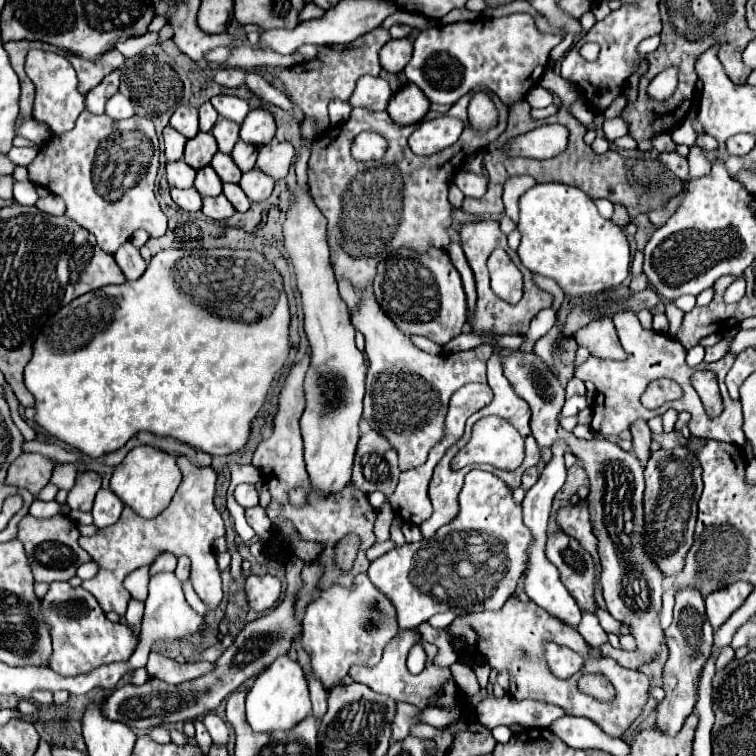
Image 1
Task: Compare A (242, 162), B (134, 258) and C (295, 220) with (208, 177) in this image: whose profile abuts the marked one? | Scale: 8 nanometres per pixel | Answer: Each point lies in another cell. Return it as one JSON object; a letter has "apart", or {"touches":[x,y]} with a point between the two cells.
{"A":"apart","B":"apart","C":"apart"}

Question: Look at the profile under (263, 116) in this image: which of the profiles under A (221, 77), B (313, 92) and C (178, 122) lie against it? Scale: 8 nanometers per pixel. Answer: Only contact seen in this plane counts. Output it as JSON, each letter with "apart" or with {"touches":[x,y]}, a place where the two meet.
{"A":"apart","B":"apart","C":"apart"}

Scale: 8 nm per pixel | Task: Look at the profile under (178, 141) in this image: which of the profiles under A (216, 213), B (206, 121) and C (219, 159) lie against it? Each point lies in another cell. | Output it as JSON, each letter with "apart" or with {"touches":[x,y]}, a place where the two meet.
{"A":"apart","B":"apart","C":"apart"}

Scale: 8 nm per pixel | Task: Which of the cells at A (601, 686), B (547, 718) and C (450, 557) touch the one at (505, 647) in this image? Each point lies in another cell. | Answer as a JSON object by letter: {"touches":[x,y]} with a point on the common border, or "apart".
{"A":{"touches":[592,695]},"B":{"touches":[537,701]},"C":{"touches":[496,609]}}

